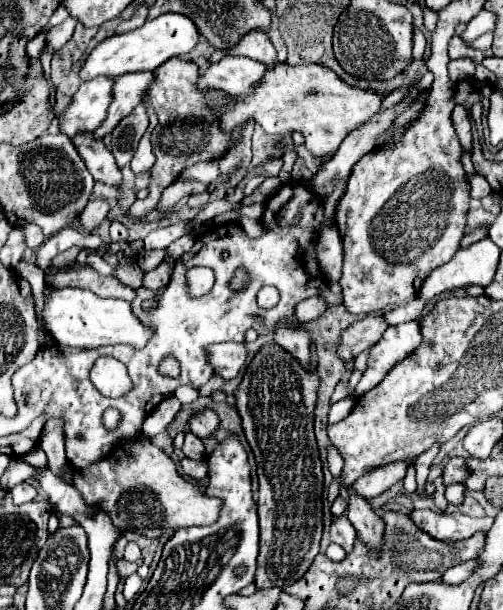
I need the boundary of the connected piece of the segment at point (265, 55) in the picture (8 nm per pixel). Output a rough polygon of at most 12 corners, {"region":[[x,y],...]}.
{"region":[[257,30],[245,34],[235,48],[211,54],[209,64],[225,56],[247,56],[277,66],[271,40]]}

